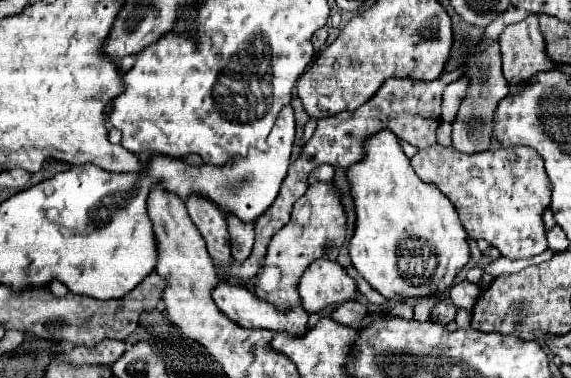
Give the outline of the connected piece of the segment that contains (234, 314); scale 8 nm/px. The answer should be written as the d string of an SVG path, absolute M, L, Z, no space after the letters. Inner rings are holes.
M219 283L213 289L213 301L217 303L217 307L237 325L241 327L249 327L249 329L271 329L271 331L287 331L291 335L301 335L307 331L307 311L303 311L303 307L295 307L287 313L275 309L273 305L261 301L259 297L255 297L251 291L247 291L243 285L233 285L233 283Z

